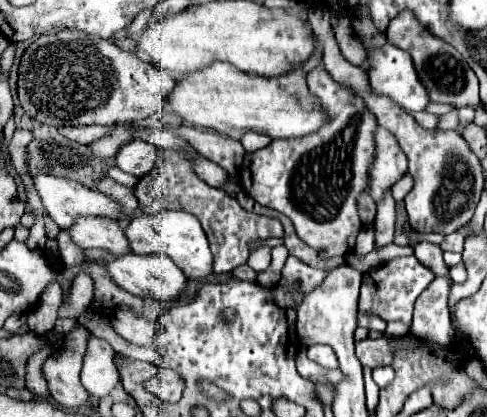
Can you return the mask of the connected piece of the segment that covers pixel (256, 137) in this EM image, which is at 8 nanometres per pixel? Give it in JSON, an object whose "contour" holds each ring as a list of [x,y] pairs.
{"contour":[[[245,134],[245,136],[241,136],[241,144],[247,152],[255,152],[259,148],[265,148],[269,142],[271,142],[271,138],[265,136],[265,134]]]}

